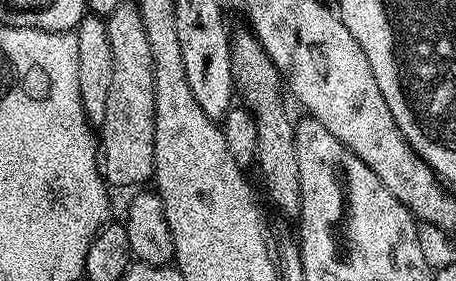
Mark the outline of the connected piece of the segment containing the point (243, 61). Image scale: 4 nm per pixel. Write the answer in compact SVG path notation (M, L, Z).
M244 29L240 35L234 36L231 44L231 68L235 74L238 98L255 116L257 129L255 157L259 175L263 178L263 187L277 210L284 211L291 221L298 220L301 213L301 169L297 169L295 123L283 108L285 87L281 82L279 71L259 44L258 39L247 29Z

